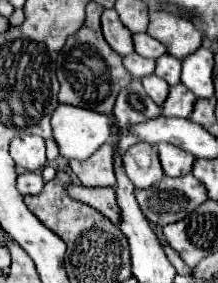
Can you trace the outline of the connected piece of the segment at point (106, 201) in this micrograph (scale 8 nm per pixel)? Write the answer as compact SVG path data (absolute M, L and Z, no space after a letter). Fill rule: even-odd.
M67 185L65 189L73 199L83 201L85 205L97 209L107 219L111 219L115 225L119 223L119 207L115 201L115 189L113 187L83 187L83 185Z

